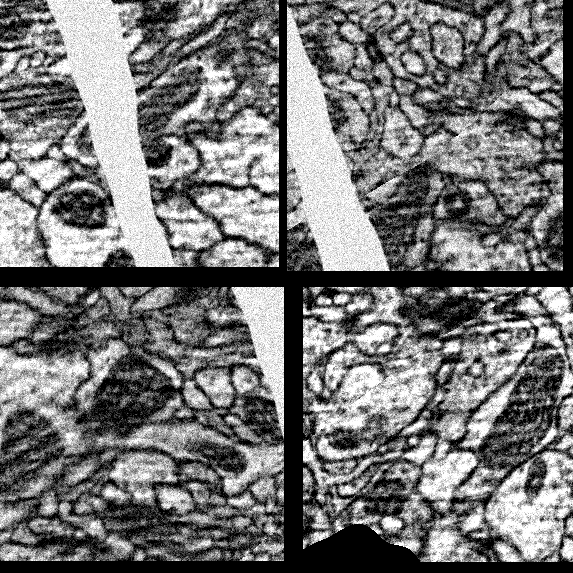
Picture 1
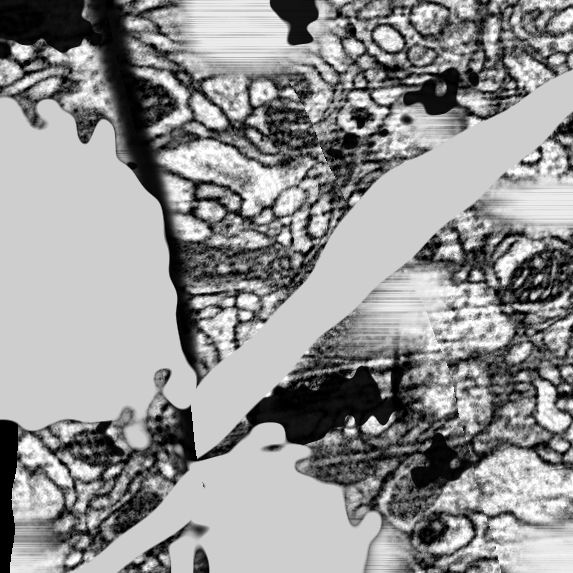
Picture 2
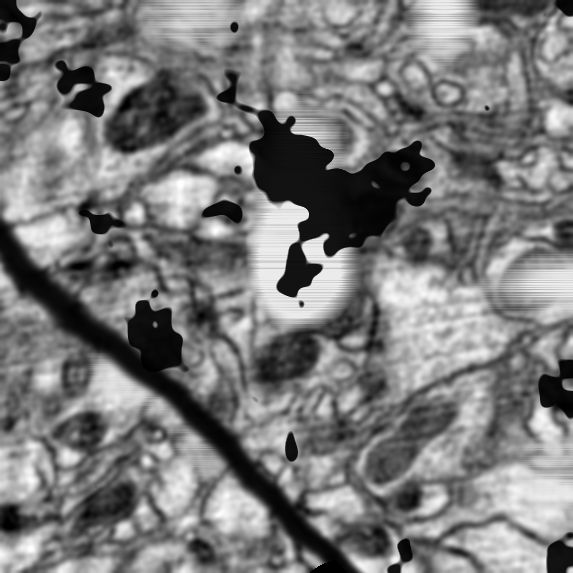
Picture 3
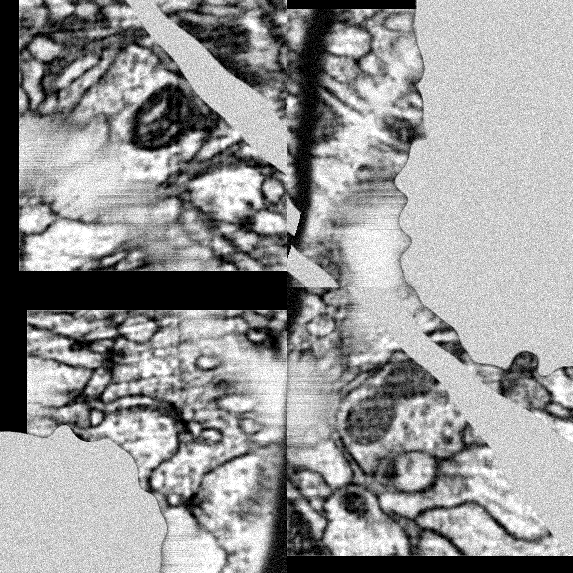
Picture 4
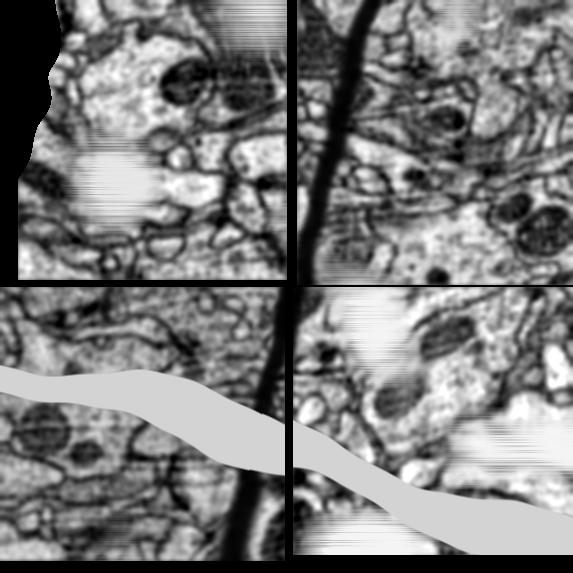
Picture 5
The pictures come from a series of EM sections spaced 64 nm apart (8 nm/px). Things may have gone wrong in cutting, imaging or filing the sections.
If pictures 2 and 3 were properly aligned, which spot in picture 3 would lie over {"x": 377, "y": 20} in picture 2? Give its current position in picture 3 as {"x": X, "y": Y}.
{"x": 403, "y": 60}

